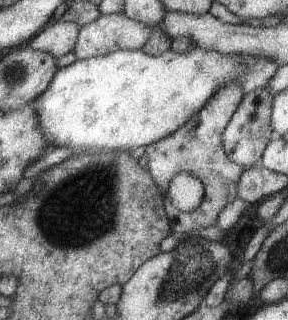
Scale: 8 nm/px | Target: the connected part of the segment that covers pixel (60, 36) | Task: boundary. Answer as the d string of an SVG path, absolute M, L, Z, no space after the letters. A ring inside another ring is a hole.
M73 22L47 23L29 40L27 47L53 54L56 58L67 55L74 48L80 27Z

